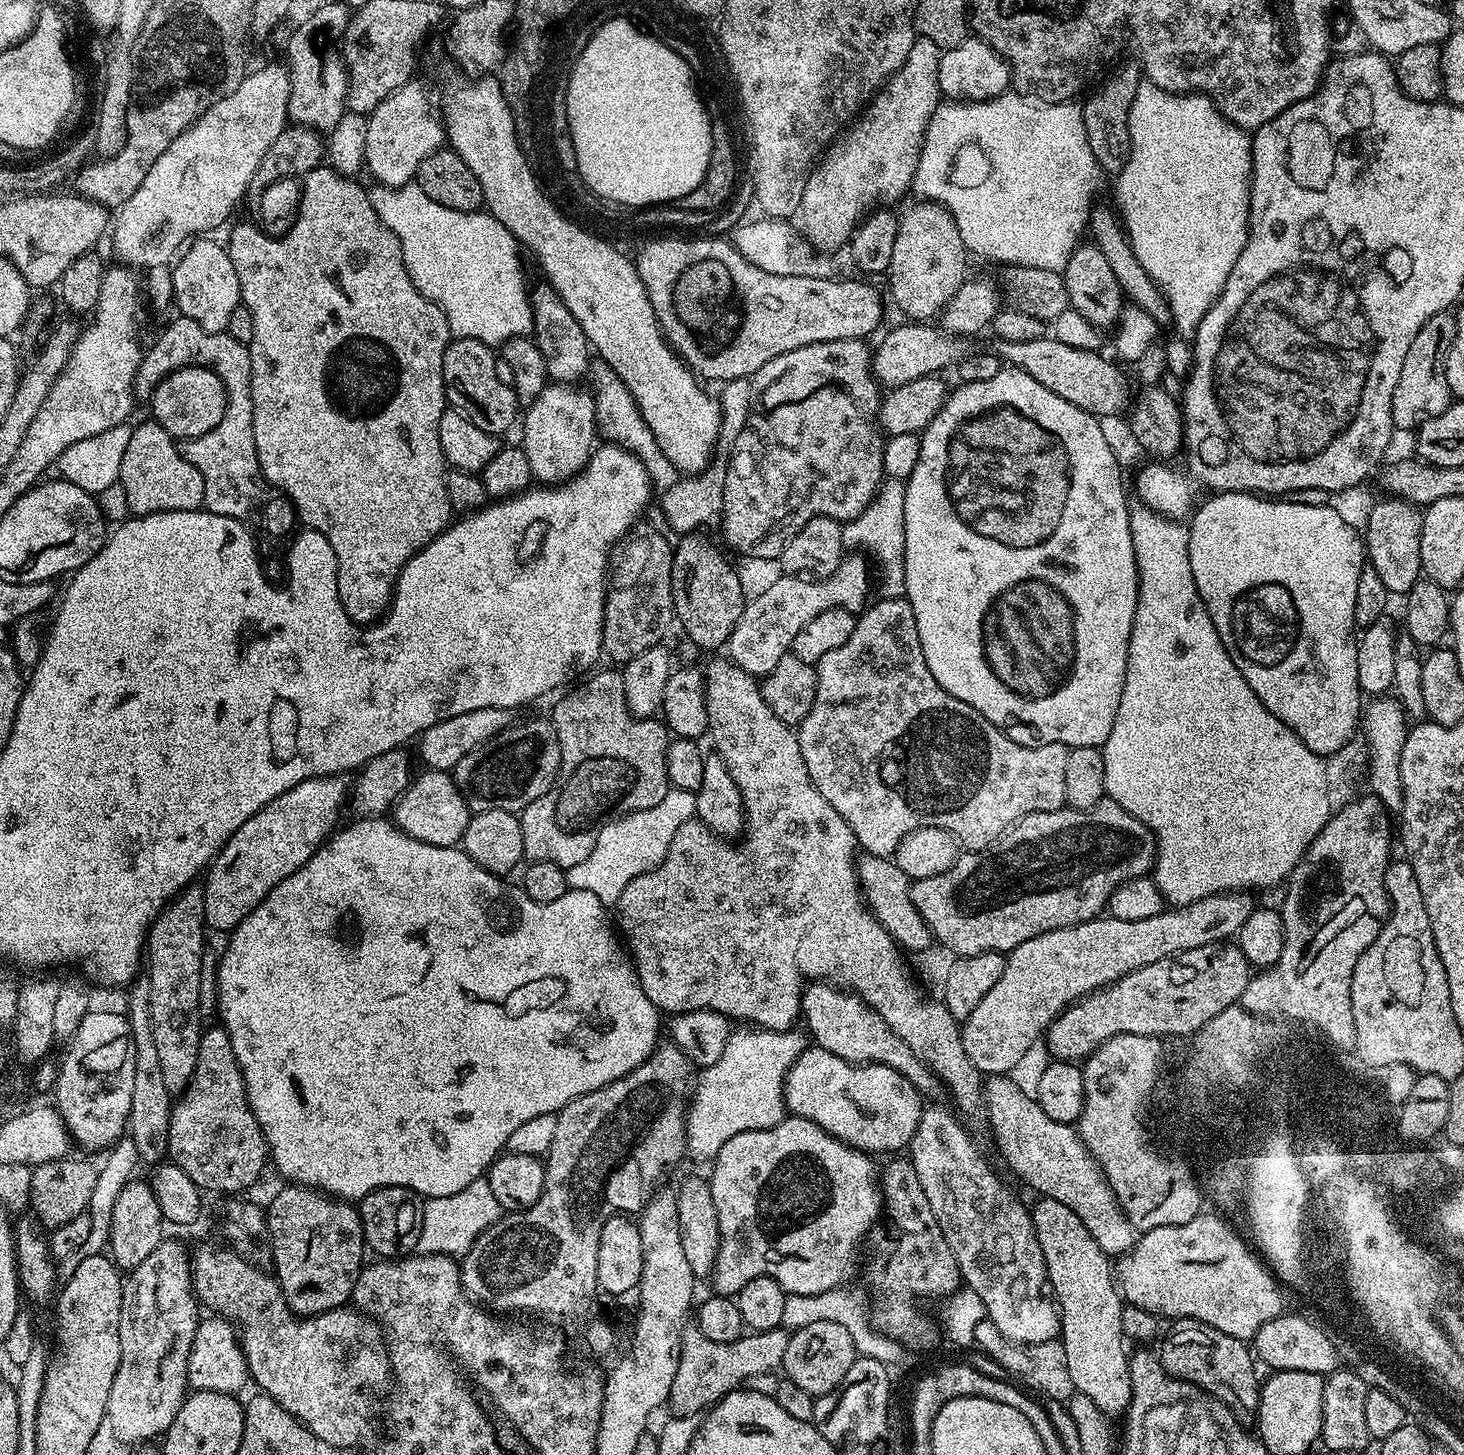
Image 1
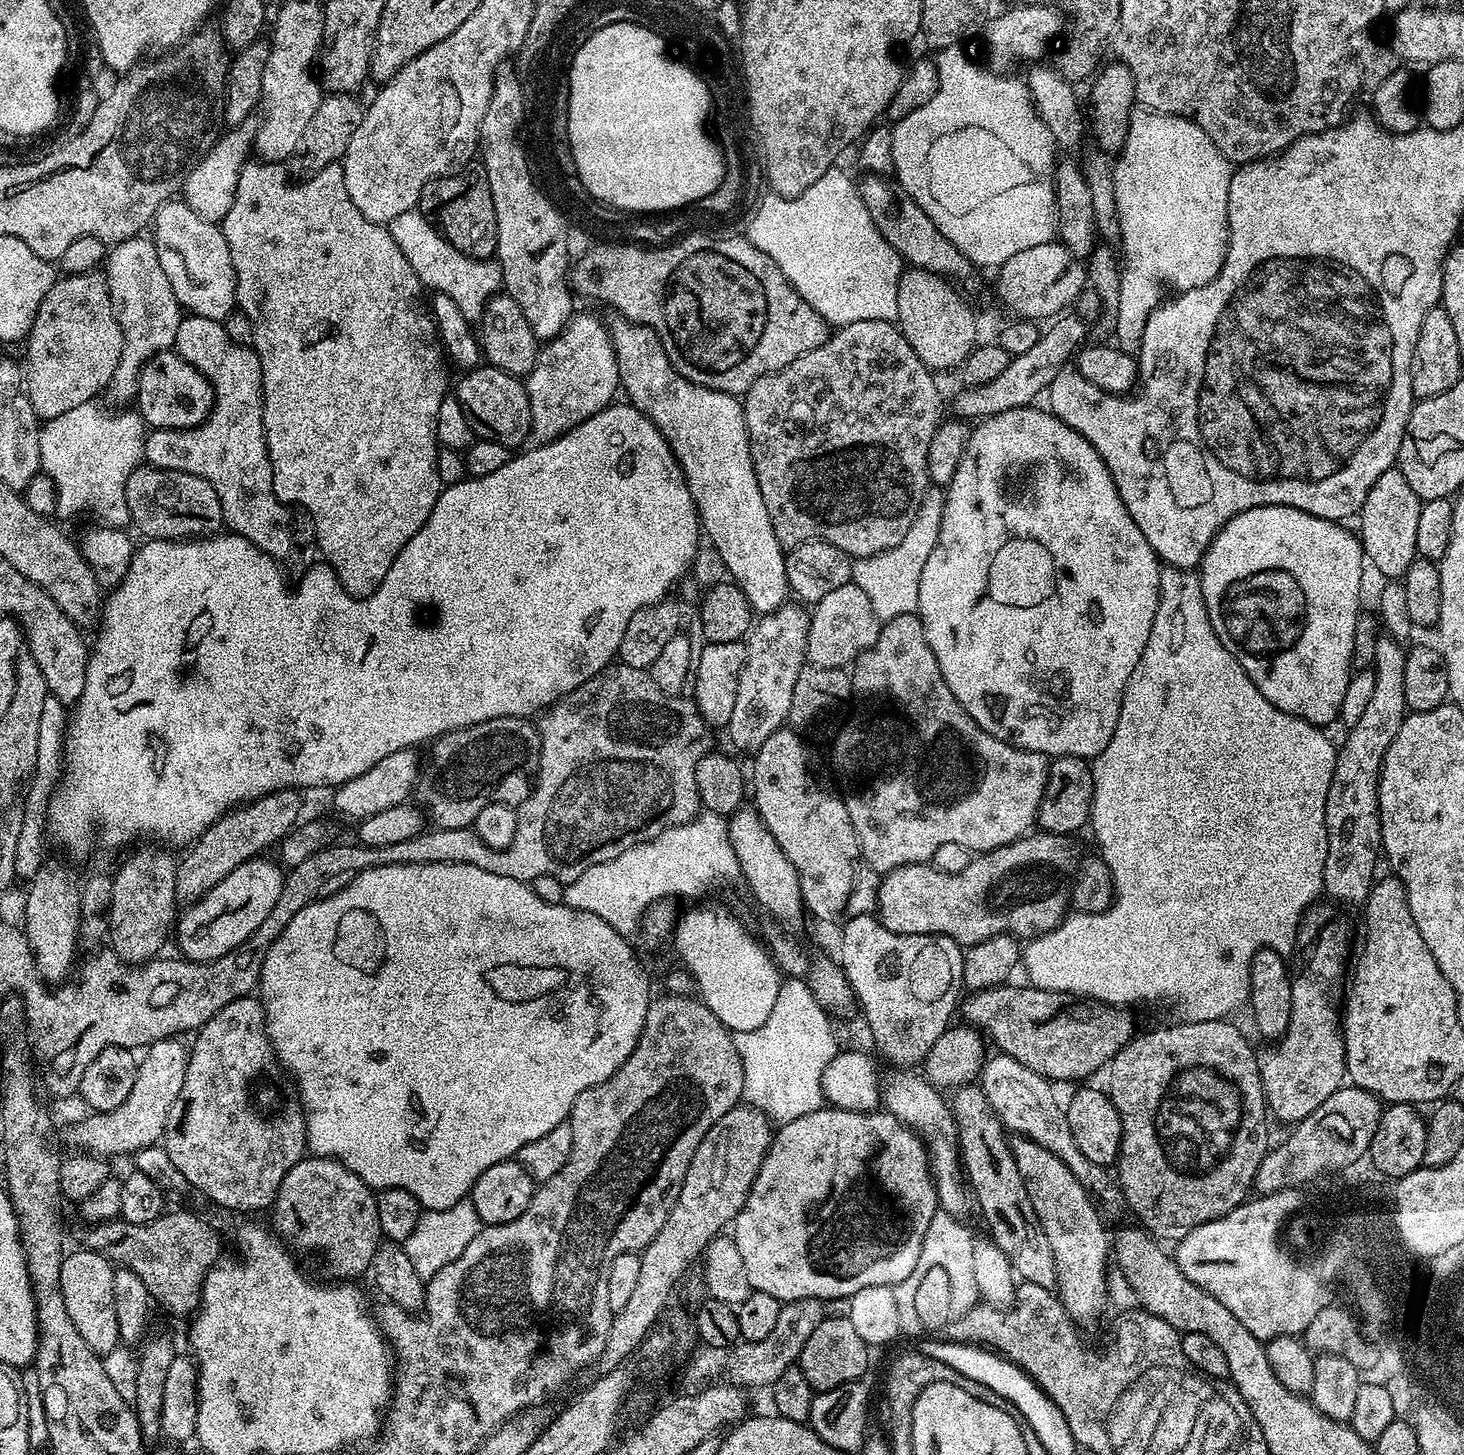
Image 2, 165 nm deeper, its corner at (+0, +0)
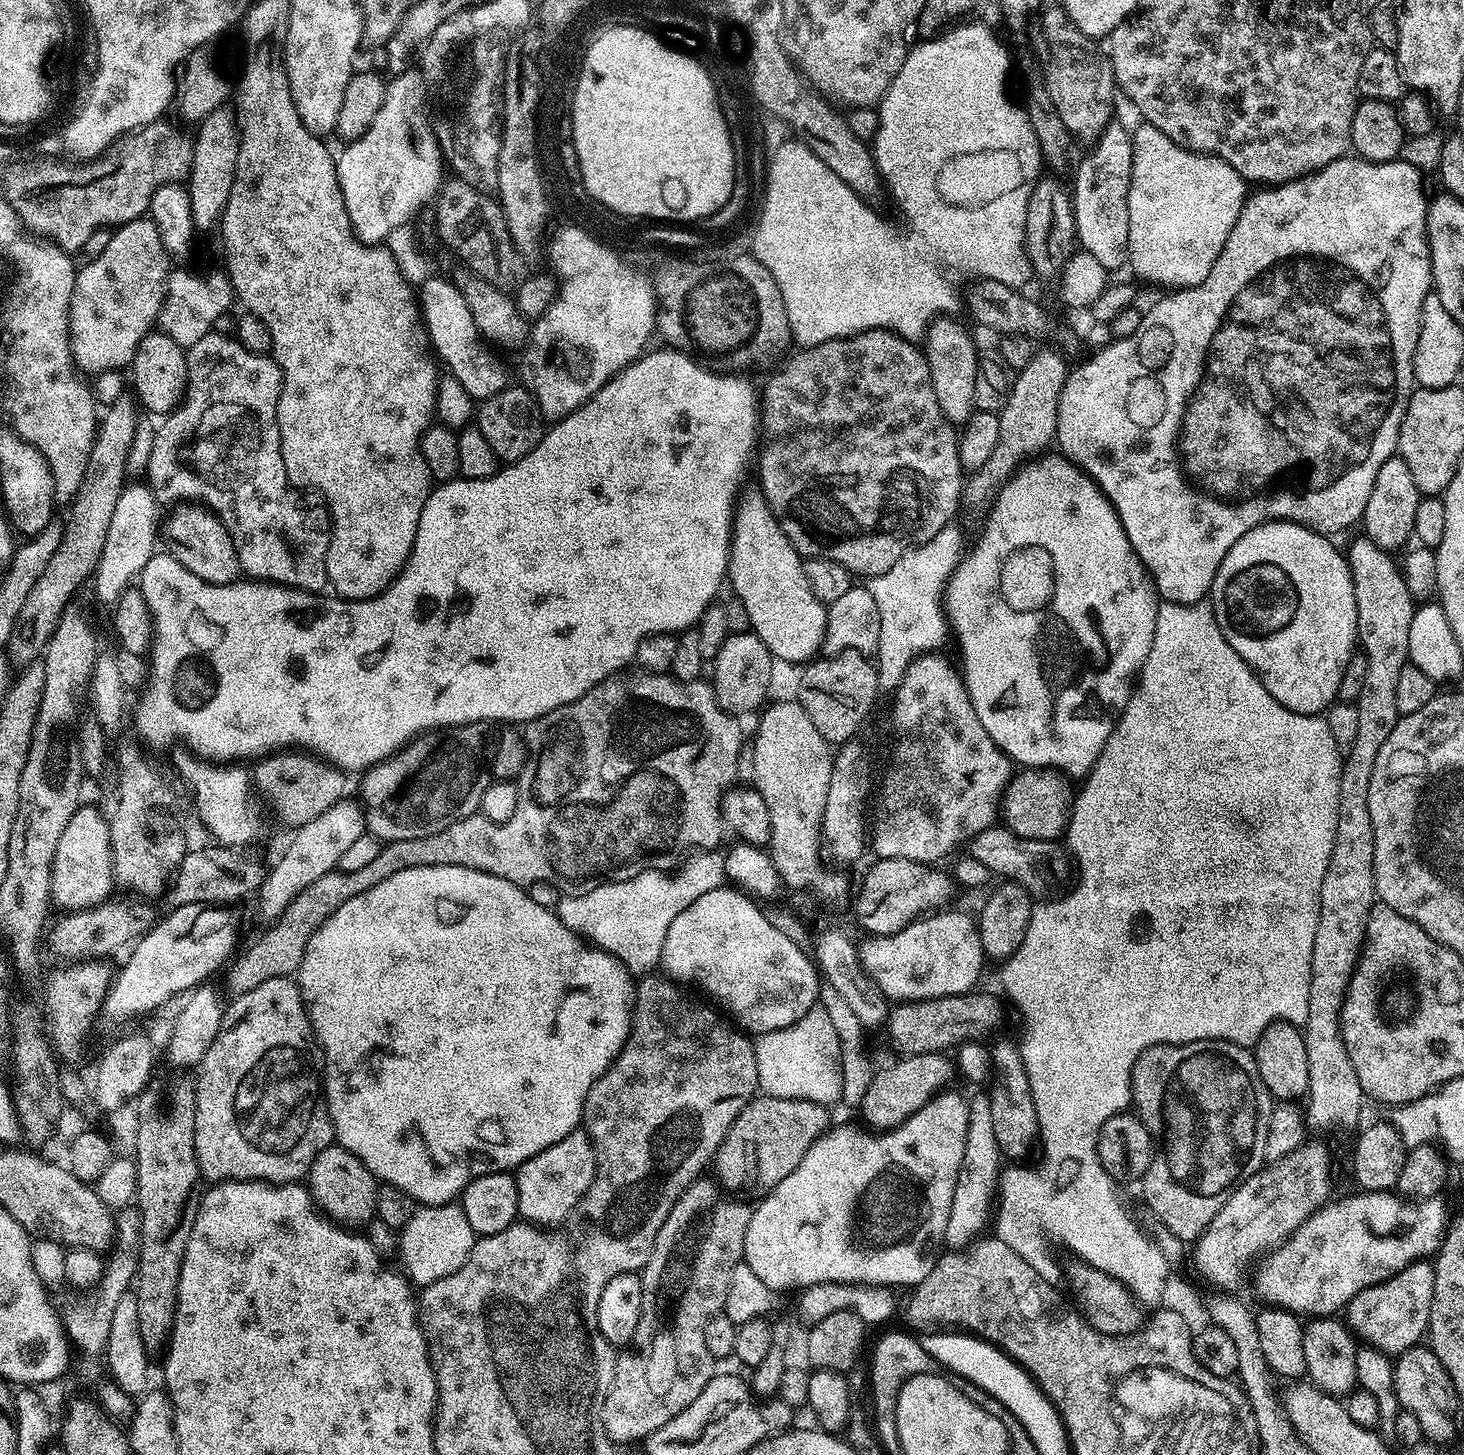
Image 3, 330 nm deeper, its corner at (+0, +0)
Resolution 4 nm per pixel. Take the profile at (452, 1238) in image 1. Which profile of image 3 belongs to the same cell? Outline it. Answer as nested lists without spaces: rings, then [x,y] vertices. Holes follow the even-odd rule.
[[[459,1203],[420,1206],[410,1222],[399,1229],[398,1257],[404,1263],[403,1271],[413,1285],[433,1284],[438,1282],[438,1278],[446,1278],[446,1274],[454,1274],[454,1270],[458,1270],[462,1262],[470,1258],[470,1250],[476,1245],[477,1239]]]

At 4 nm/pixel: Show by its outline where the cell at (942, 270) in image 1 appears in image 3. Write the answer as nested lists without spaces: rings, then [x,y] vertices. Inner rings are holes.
[[[948,314],[933,319],[922,336],[922,351],[930,366],[934,398],[942,406],[942,414],[953,426],[963,426],[974,411],[974,374],[978,347],[972,336]]]

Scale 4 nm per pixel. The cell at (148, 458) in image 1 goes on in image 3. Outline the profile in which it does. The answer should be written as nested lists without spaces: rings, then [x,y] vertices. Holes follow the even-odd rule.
[[[180,502],[173,508],[176,509],[162,520],[162,536],[169,540],[167,551],[171,556],[190,574],[211,584],[231,584],[241,579],[240,559],[219,516],[196,502]]]

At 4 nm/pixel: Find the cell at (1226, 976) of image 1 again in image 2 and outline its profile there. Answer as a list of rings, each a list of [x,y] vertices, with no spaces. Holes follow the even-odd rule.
[[[1012,983],[968,992],[959,1005],[959,1015],[964,1015],[965,1025],[979,1030],[991,1043],[993,1040],[1003,1055],[1022,1062],[1022,1066],[1049,1082],[1087,1081],[1084,1079],[1100,1067],[1111,1065],[1112,1059],[1134,1038],[1132,1016],[1128,1013],[1131,1011],[1123,1007],[1077,998],[1067,992],[1019,988]]]

